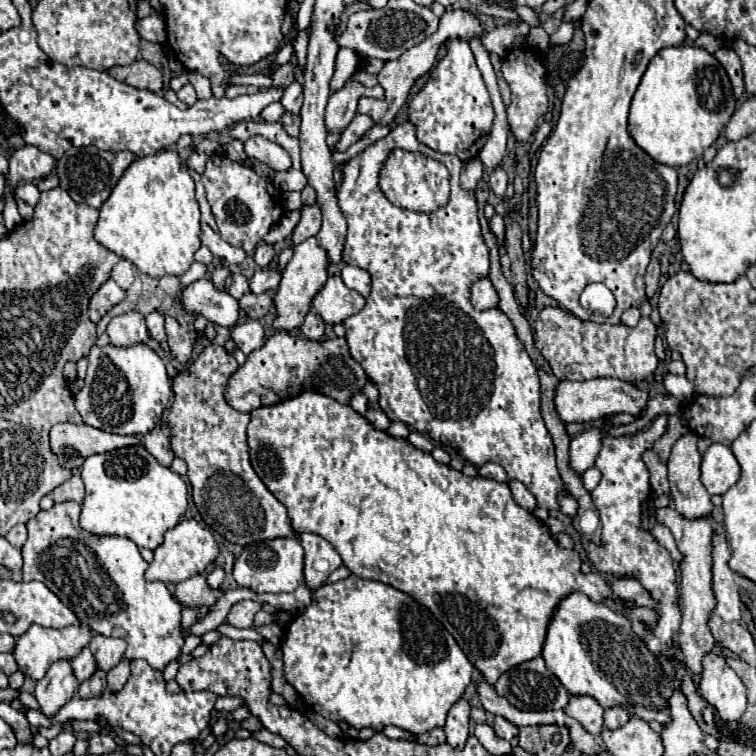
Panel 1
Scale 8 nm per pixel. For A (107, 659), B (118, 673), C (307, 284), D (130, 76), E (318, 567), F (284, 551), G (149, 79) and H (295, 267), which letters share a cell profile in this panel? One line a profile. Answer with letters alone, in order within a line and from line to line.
A
B
C H
D G
E
F

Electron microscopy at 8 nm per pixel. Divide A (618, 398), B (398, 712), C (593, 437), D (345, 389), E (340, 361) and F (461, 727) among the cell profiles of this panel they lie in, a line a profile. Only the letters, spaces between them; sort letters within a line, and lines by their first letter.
A
B
C
D E
F

